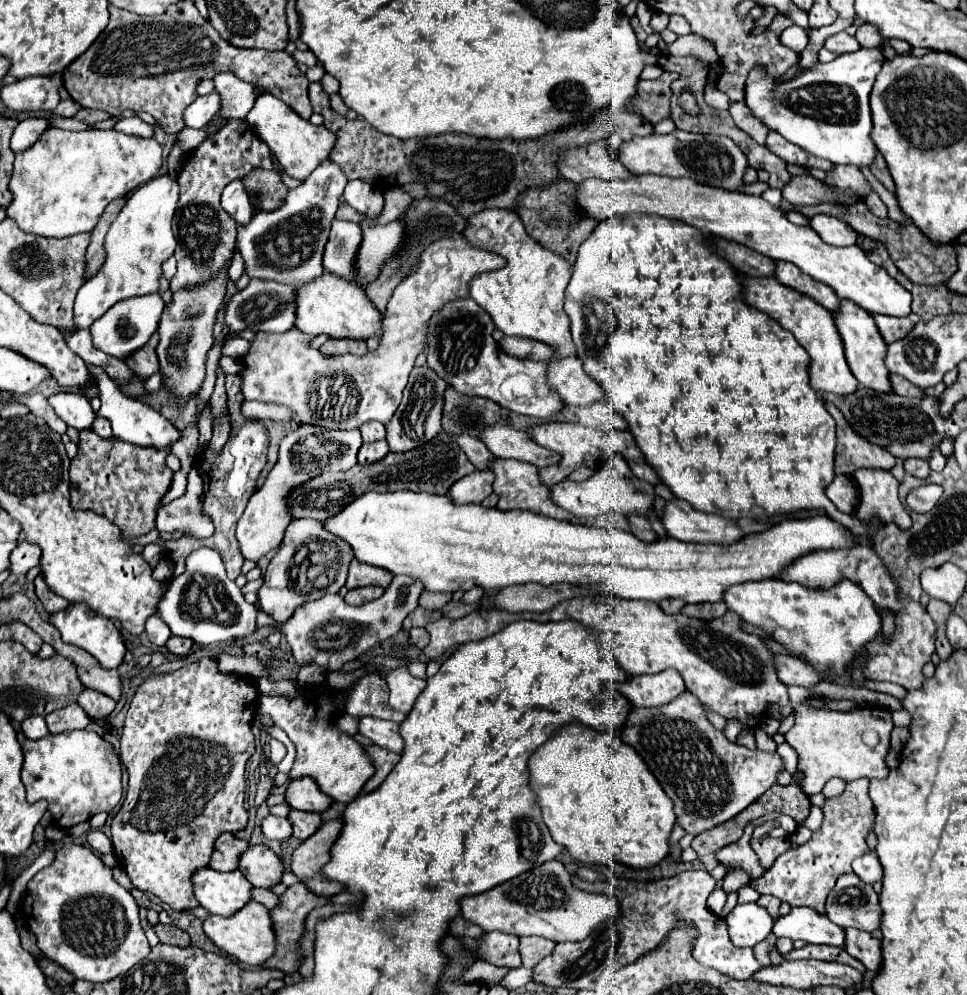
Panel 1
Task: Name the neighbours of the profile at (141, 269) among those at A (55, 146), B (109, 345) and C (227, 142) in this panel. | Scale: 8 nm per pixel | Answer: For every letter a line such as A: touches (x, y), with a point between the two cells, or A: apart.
A: touches (140, 185)
B: touches (120, 301)
C: touches (173, 216)

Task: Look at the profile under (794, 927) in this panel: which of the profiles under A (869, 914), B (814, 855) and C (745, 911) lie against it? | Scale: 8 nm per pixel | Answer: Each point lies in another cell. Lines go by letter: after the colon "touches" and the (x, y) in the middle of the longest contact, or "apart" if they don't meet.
A: touches (834, 922)
B: touches (810, 907)
C: touches (772, 927)

